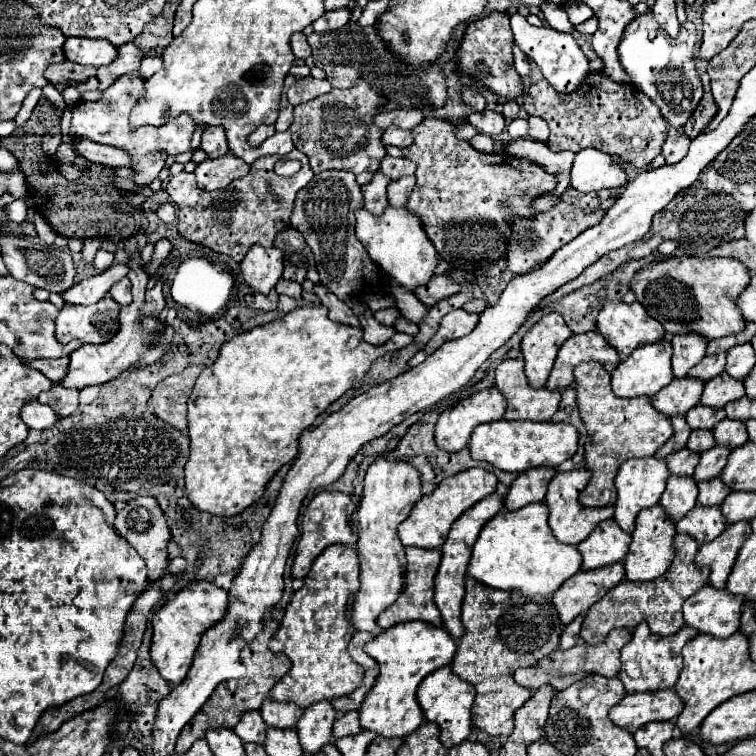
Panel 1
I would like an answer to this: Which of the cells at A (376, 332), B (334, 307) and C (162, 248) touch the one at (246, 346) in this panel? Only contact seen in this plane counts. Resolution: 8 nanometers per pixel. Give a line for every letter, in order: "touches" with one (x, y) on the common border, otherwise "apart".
A: touches (373, 344)
B: touches (336, 321)
C: apart

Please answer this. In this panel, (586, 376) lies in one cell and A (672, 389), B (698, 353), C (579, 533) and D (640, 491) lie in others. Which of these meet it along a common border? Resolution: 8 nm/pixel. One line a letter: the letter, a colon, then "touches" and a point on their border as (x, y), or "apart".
A: touches (658, 410)
B: apart
C: touches (584, 488)
D: touches (618, 469)

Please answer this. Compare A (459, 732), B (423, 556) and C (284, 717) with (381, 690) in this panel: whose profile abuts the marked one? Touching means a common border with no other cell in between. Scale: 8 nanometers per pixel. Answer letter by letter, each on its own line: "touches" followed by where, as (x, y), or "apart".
A: touches (418, 687)
B: touches (414, 620)
C: apart

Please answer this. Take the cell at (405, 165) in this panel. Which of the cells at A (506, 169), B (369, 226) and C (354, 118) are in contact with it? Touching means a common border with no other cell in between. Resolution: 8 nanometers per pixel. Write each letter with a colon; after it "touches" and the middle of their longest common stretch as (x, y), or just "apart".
A: touches (413, 161)
B: apart
C: touches (381, 160)

